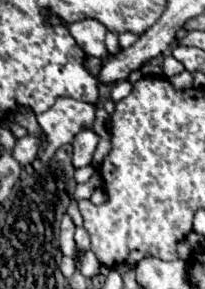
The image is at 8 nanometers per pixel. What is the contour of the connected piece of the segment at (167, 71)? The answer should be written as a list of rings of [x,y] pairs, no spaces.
[[[167,56],[165,60],[163,60],[163,74],[167,76],[167,78],[171,78],[171,76],[175,76],[175,74],[181,74],[185,68],[181,66],[181,62],[177,62],[173,56]]]

